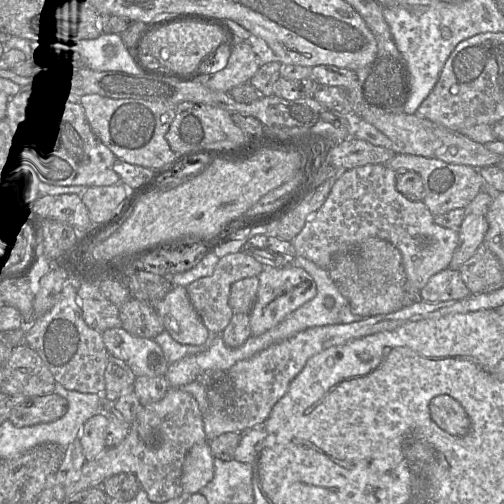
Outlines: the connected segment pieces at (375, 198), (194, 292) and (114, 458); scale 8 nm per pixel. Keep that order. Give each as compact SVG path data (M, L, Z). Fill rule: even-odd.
M368 164L345 170L335 181L324 204L305 223L298 235L290 241L297 255L326 269L332 257L346 247L369 237L385 239L396 246L402 255L406 274L405 291L418 296L419 291L436 273L448 268L458 242L456 229L445 228L434 222L434 217L423 201L411 201L396 188L397 172L385 164Z
M245 251L221 257L211 276L200 278L188 285L187 293L196 312L211 333L222 334L230 323L234 312L229 304L230 291L233 283L238 280L258 277L264 265Z
M170 387L162 400L144 406L141 405L136 419L130 424L127 437L118 446L106 448L100 456L85 463L77 476L77 480L65 491L65 498L90 487L101 487L109 477L118 473L134 474L152 502L164 503L180 497L185 493L182 487L185 458L194 445L206 441L203 415L196 398L179 388Z

